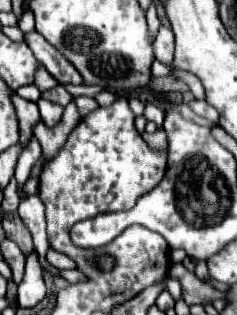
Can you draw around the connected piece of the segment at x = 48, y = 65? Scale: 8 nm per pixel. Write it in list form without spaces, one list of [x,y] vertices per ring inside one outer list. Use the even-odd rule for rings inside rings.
[[[38,32],[24,34],[24,42],[30,46],[30,50],[34,50],[34,56],[38,58],[38,62],[60,84],[74,84],[74,86],[84,84],[78,70],[74,66],[70,66],[70,62],[66,62],[66,58],[60,52],[54,52],[54,48],[50,48],[50,44],[46,44],[46,40],[42,40],[42,36],[38,36]]]

